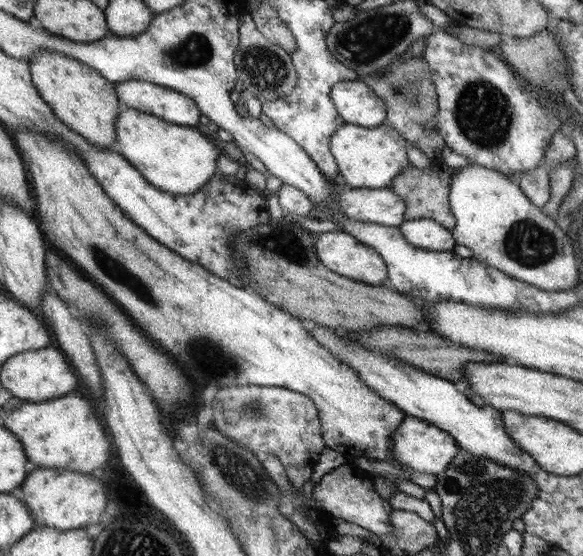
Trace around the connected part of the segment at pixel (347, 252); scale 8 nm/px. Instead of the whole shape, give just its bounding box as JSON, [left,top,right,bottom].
[315,230,387,285]

